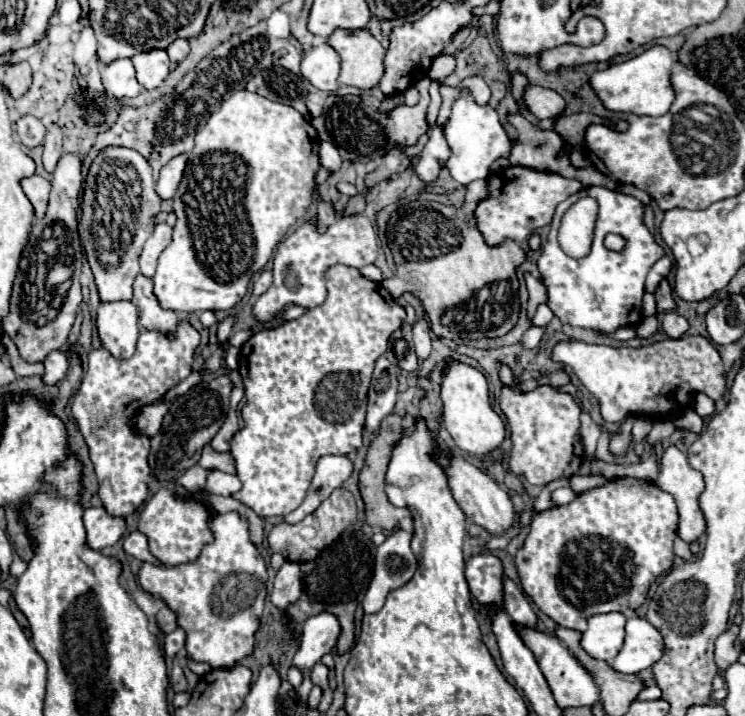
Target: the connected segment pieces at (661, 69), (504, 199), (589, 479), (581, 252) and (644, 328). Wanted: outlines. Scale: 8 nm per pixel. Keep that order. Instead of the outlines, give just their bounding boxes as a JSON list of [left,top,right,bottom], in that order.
[[589,46,675,116],[475,166,583,244],[571,476,607,494],[559,220,595,256],[637,316,658,338]]

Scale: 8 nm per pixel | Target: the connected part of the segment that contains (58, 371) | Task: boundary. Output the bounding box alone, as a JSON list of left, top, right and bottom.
[43,348,69,384]

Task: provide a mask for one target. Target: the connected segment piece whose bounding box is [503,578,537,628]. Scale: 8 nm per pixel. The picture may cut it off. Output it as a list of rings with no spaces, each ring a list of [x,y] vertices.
[[[505,578],[505,584],[503,586],[505,586],[503,602],[505,602],[507,614],[511,616],[511,620],[515,620],[515,624],[517,626],[523,626],[523,628],[535,628],[537,616],[535,616],[531,604],[527,602],[525,594],[509,578]]]

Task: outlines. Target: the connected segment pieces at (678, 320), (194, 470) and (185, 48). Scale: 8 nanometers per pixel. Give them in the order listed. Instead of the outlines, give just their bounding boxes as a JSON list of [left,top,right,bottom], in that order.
[[663,312,689,338],[175,466,209,494],[167,40,189,70]]

